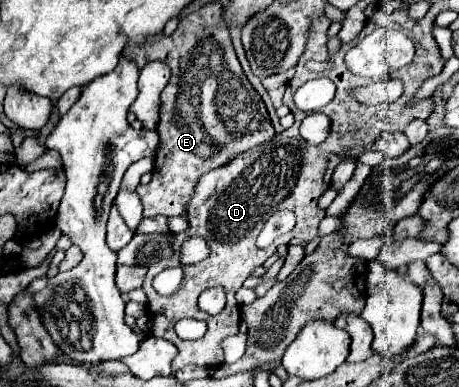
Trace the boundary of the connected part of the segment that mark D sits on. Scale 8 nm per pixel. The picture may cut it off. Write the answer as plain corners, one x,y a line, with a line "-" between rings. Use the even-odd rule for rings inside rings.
320,17
320,19
314,21
308,45
306,45
306,49
304,49
304,53
302,53
302,57
300,57
300,61
296,65
296,75
286,87
284,105
290,107
290,111
296,117
296,123
290,129
274,135
270,141
264,141
262,145
258,145
254,149
248,149
246,153
234,157
234,161
230,161
230,163
226,163
226,165
222,165
222,167
218,167
218,169
214,169
210,173
204,173
198,179
198,185
194,187
194,193
190,195
190,201
186,205
188,229
174,235
174,245
182,245
182,241
186,237
200,235
200,237
204,237
208,241
208,245
212,249
210,257
196,263
196,265
182,267
180,259
178,259
178,253
174,251
174,257
168,257
166,261
154,263
146,273
142,289
148,295
150,317
162,319
162,321
154,321
154,333
152,335
168,339
178,347
178,355
172,361
174,371
178,371
178,369
182,369
182,367
186,367
190,363
202,365
202,367
206,367
206,365
220,367
224,363
222,341
226,337
232,337
232,335
239,332
240,307
238,307
238,303
234,299
234,293
242,287
244,279
252,273
254,267
264,265
264,261
274,255
278,245
286,245
290,239
300,239
304,243
310,243
312,239
318,237
318,223
322,221
322,209
318,209
316,201
326,189
330,189
328,183
332,179
332,173
334,173
336,165
342,163
346,159
346,155
352,155
352,151
354,151
354,157
360,157
360,151
368,151
370,145
374,143
374,139
378,139
384,133
386,119
382,121
380,109
378,109
378,117
376,117
376,107
366,107
366,105
358,103
354,99
354,95
352,95
352,91
356,87
364,87
364,79
352,75
346,69
344,55
346,55
346,51
350,47
354,47
360,41
358,37
340,47
340,51
334,55
334,67
330,71
312,73
312,71
306,69
306,61
310,61
310,59
314,59
314,61
326,61
328,59
328,49
326,49
326,41
328,41
326,39
326,29
328,27
330,27
330,19
326,19
326,17
-
326,75
328,75
328,79
332,79
336,83
334,99
322,109
332,119
332,131
330,131
330,135
328,135
328,139
324,143
310,145
310,143
306,143
302,139
302,135
298,135
300,121
304,119
306,113
296,109
296,105
292,101
292,95
306,81
326,77
-
282,209
290,209
296,215
296,227
290,233
278,237
270,247
260,249
256,245
256,239
258,239
264,223
268,221
270,213
276,213
276,211
282,211
-
166,267
182,267
184,273
186,273
180,291
176,295
172,295
172,297
158,295
152,289
152,279
-
214,285
224,287
228,301
226,301
226,307
224,307
224,311
220,315
206,315
206,313
202,313
198,309
196,299
204,289
214,287
-
182,317
194,317
194,319
206,321
208,323
208,333
198,341
180,339
176,335
176,331
174,331
174,323
180,321

